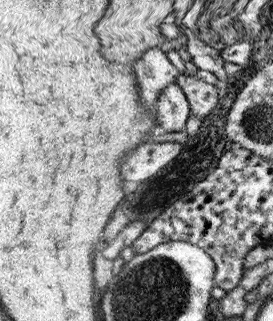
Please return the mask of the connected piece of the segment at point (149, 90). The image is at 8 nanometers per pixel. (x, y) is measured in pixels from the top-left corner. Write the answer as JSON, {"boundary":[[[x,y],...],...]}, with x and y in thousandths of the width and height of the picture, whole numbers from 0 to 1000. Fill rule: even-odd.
{"boundary":[[[590,146],[553,153],[516,187],[495,193],[487,209],[509,240],[520,318],[535,324],[535,336],[553,336],[553,346],[571,352],[586,302],[604,277],[648,252],[667,231],[663,218]]]}

